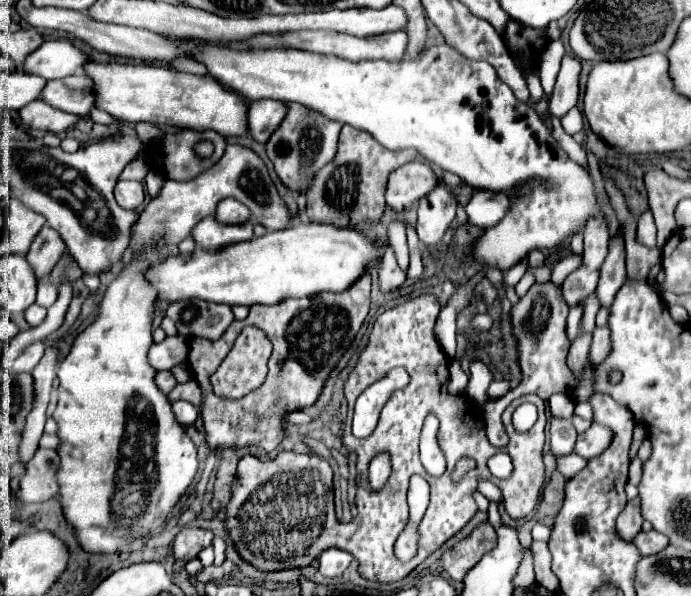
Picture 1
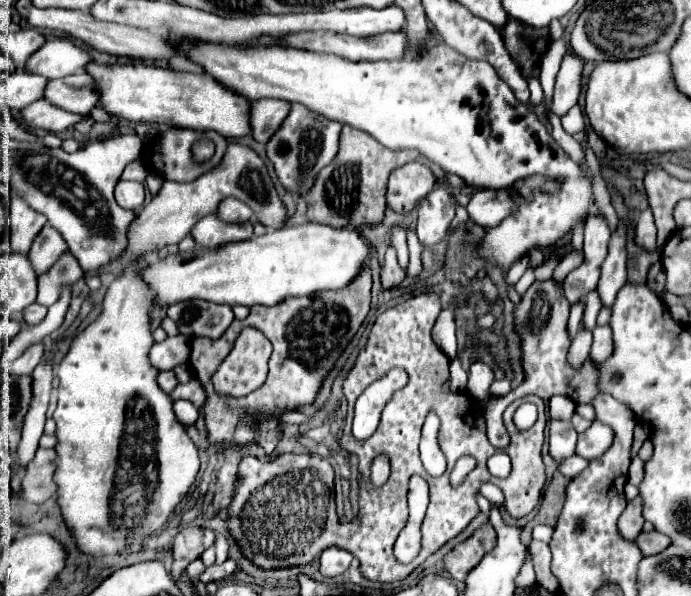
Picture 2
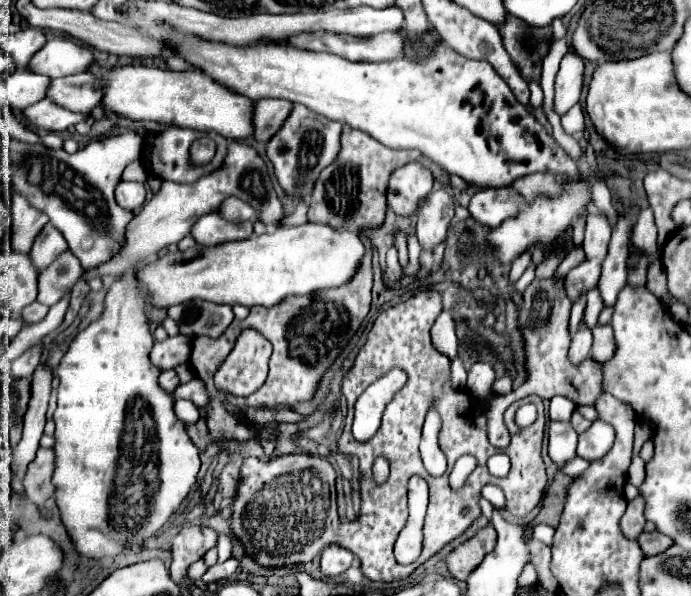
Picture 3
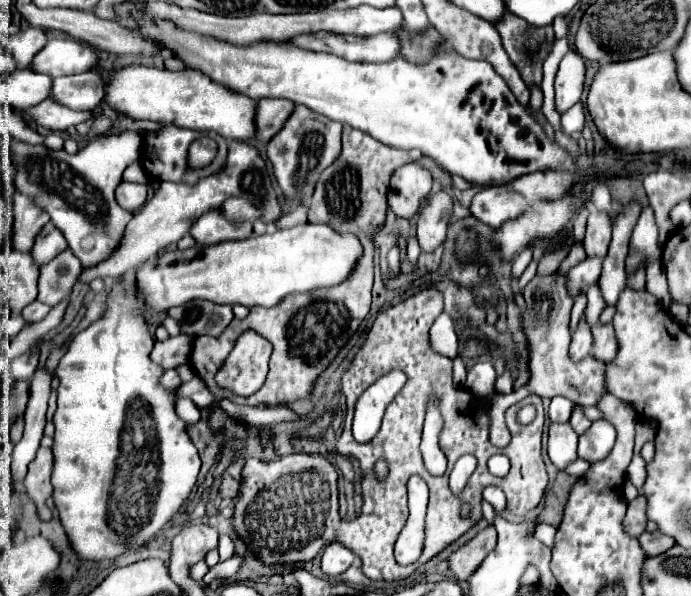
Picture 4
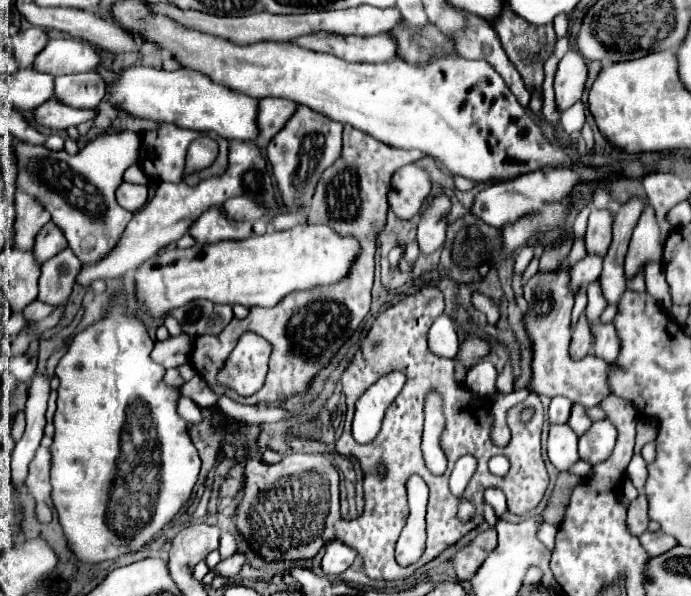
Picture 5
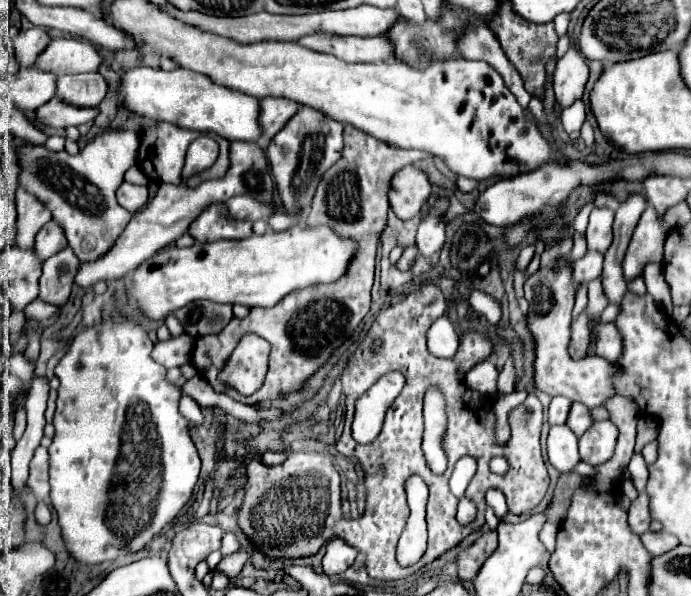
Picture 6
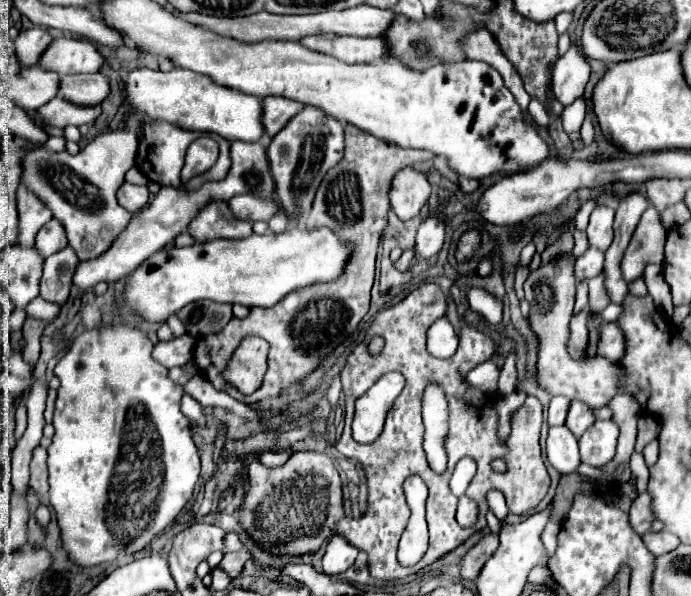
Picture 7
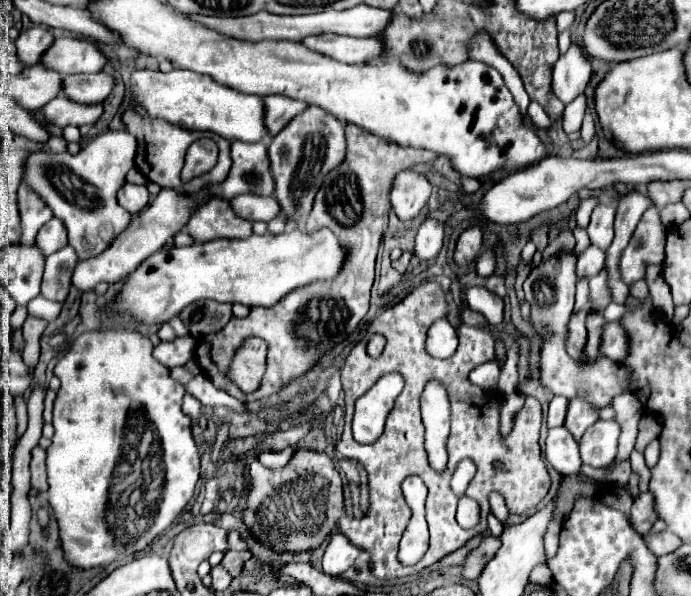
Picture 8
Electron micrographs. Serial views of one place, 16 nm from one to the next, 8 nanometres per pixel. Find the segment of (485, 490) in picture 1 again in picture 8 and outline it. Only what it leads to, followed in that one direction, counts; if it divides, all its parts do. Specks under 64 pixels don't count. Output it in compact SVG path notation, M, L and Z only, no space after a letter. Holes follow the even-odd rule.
M490 492L490 508L492 508L494 516L496 516L500 522L506 522L506 518L508 518L508 508L506 508L506 504L504 504L502 494Z

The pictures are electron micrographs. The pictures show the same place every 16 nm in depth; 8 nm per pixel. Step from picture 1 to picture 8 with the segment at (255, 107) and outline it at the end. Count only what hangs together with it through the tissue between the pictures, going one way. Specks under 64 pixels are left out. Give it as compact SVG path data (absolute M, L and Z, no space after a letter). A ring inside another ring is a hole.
M266 96L264 98L264 124L266 124L268 136L276 136L306 106L308 104L286 98L286 96Z

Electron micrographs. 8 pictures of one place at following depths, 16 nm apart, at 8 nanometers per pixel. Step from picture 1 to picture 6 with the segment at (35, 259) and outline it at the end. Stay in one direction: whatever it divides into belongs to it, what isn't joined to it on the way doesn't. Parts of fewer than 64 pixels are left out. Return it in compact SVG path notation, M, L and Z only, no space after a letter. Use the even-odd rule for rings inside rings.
M48 222L36 236L36 246L34 252L40 258L40 262L46 262L50 256L54 256L56 252L64 250L66 244L66 236L62 232L62 228L56 222Z

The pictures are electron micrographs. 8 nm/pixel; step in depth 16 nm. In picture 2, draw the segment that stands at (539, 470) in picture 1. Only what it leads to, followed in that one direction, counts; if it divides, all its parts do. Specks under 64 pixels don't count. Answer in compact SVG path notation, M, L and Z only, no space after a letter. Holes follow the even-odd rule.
M524 396L524 402L532 402L538 406L538 420L536 424L526 430L526 432L518 432L512 424L512 414L514 408L506 410L506 428L510 434L510 444L506 446L506 454L512 458L512 474L502 480L502 492L504 492L506 511L516 518L524 518L526 514L530 514L538 502L540 502L540 494L544 490L546 484L546 474L544 474L544 462L542 462L542 446L544 446L544 426L546 426L546 414L544 414L544 400L538 396Z

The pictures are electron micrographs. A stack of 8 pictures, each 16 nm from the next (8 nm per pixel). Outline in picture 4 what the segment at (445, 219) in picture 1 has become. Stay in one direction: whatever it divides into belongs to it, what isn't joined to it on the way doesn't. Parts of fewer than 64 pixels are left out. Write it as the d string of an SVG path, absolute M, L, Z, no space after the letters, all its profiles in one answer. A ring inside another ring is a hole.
M446 190L432 192L418 212L418 242L424 252L434 252L446 240L452 218L452 196Z

